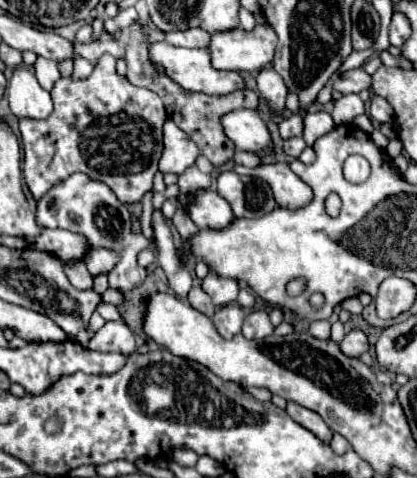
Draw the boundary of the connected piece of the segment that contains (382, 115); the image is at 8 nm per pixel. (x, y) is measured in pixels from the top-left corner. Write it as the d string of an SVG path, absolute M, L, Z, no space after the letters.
M373 96L373 98L371 98L369 116L371 116L371 120L377 122L377 124L393 122L393 108L389 106L389 102L385 102L385 98L381 98L381 96Z

